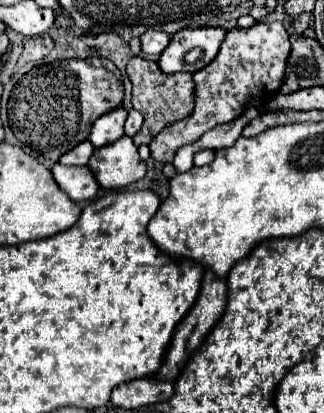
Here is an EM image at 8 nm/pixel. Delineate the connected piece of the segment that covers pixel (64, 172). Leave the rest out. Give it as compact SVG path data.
M56 163L52 175L60 189L70 195L72 201L90 201L100 191L100 185L88 166L67 166Z

